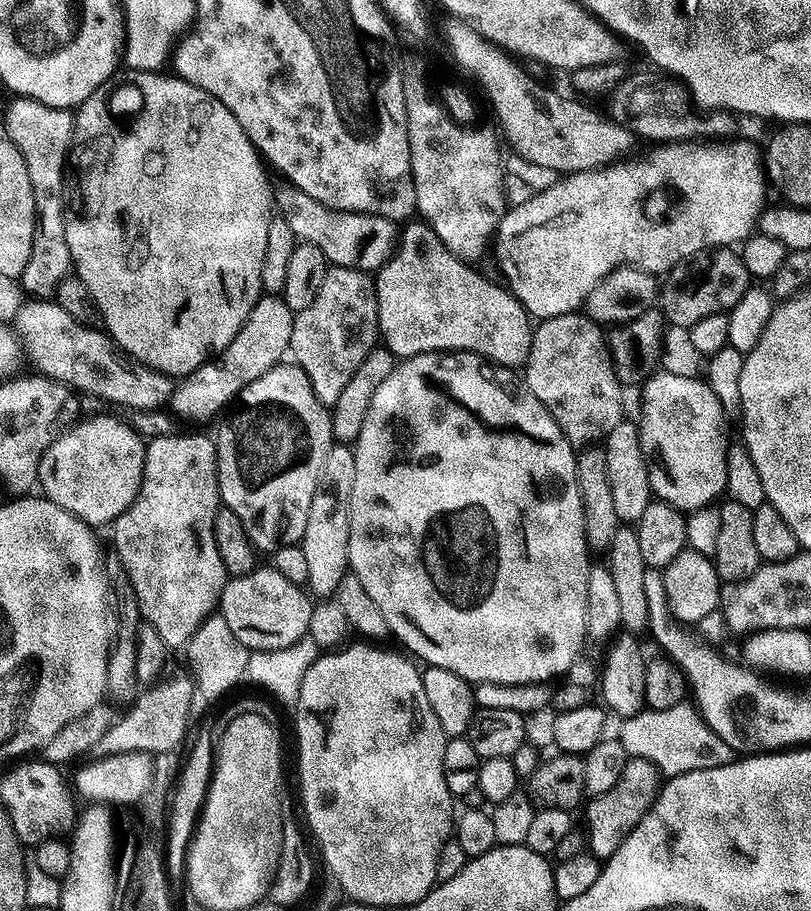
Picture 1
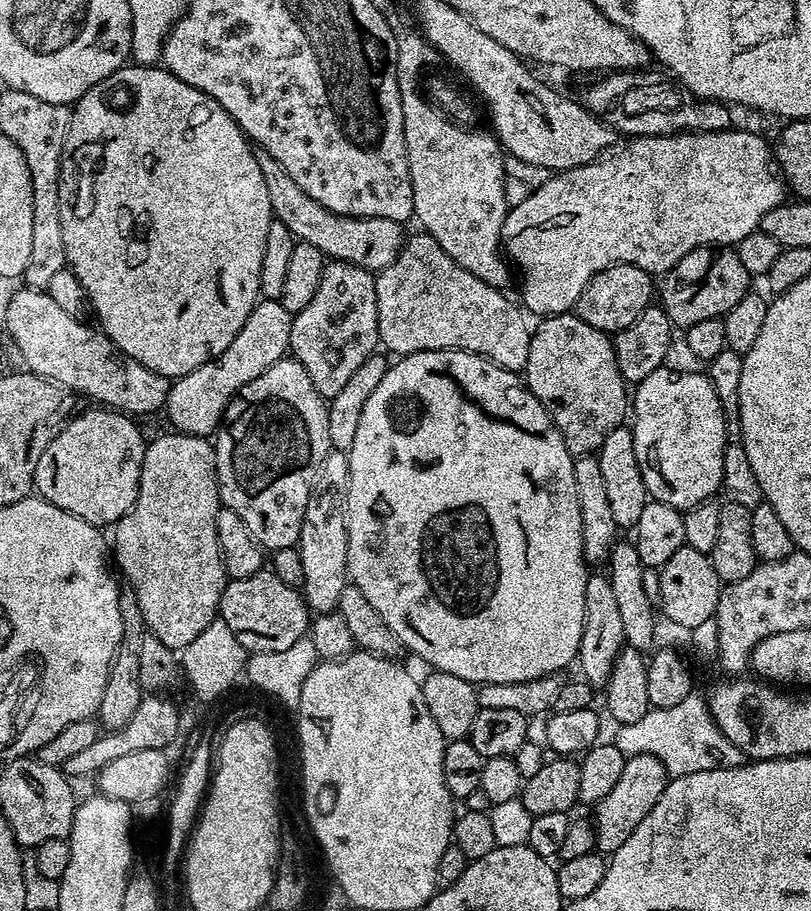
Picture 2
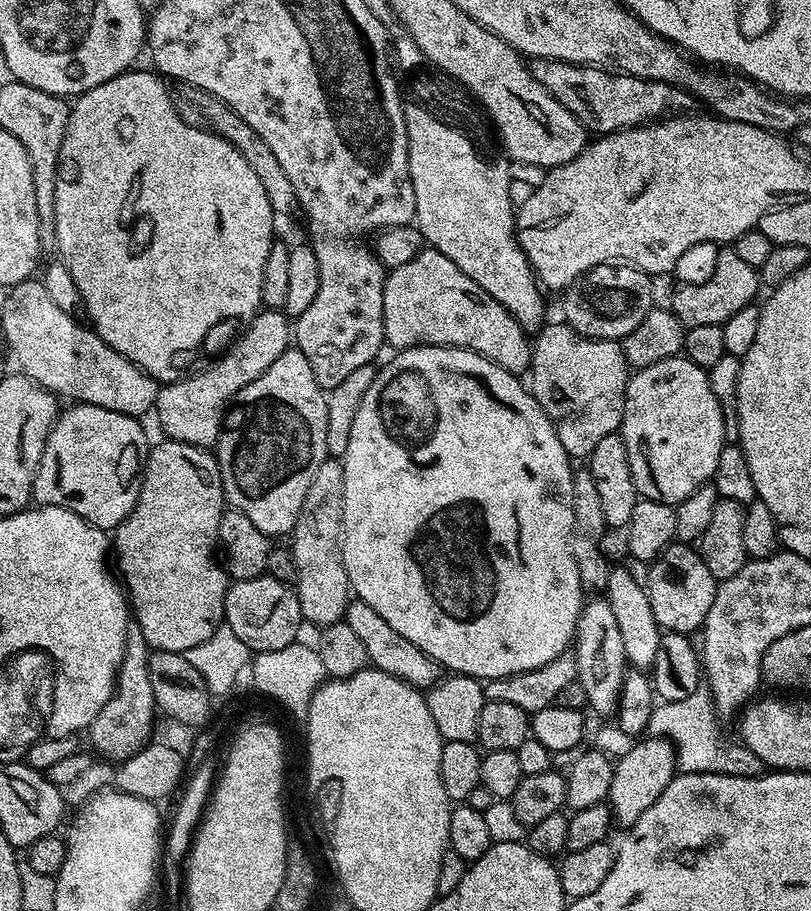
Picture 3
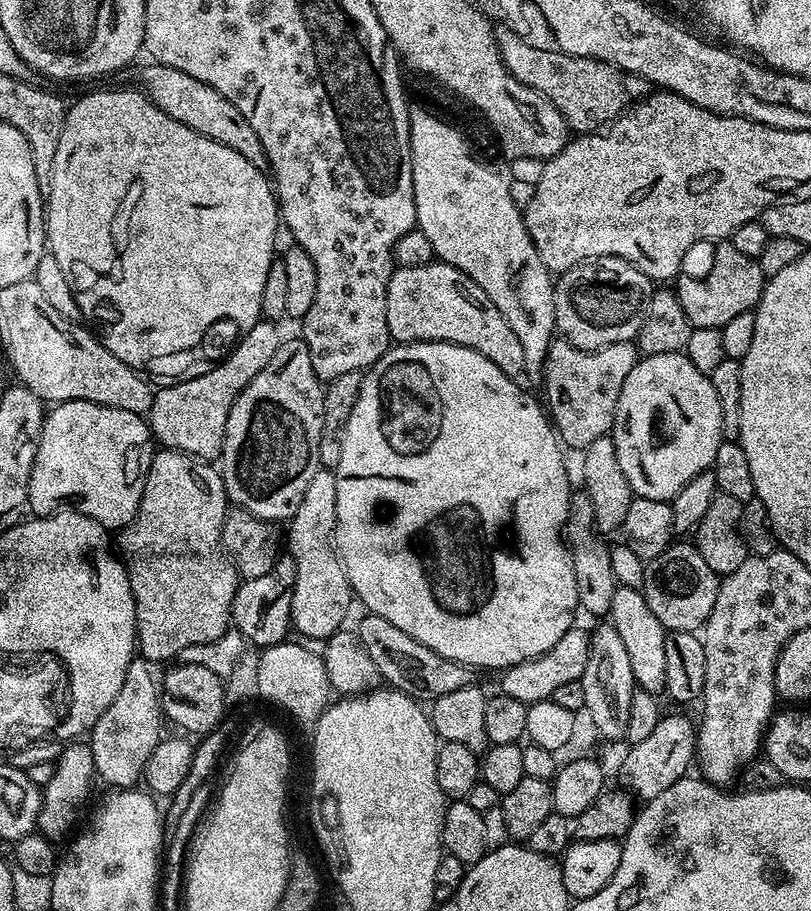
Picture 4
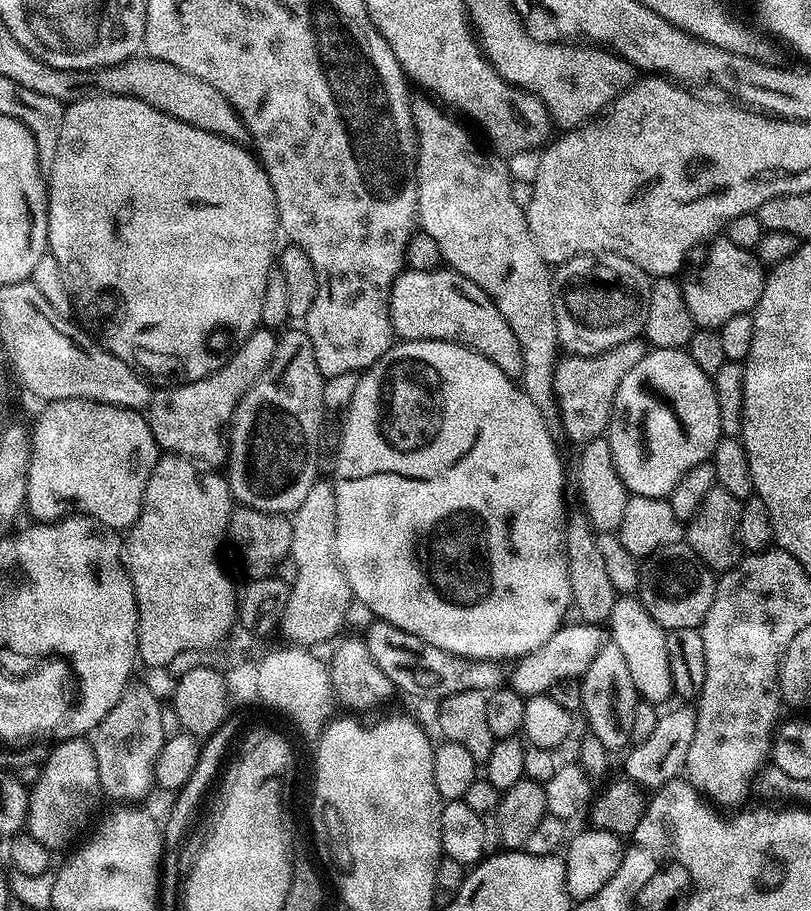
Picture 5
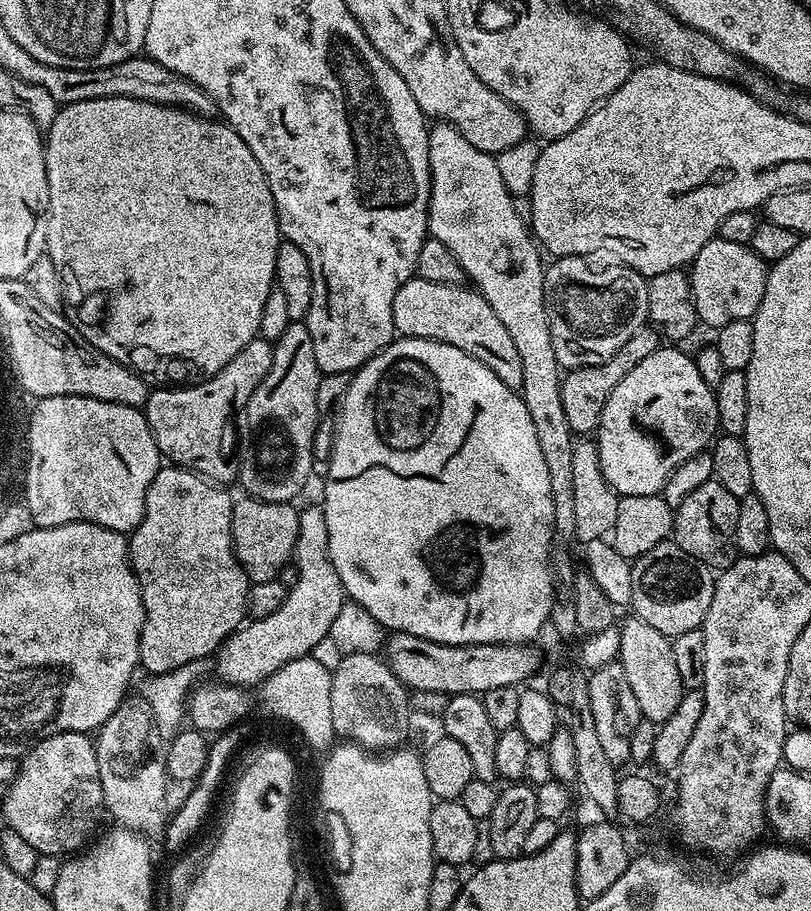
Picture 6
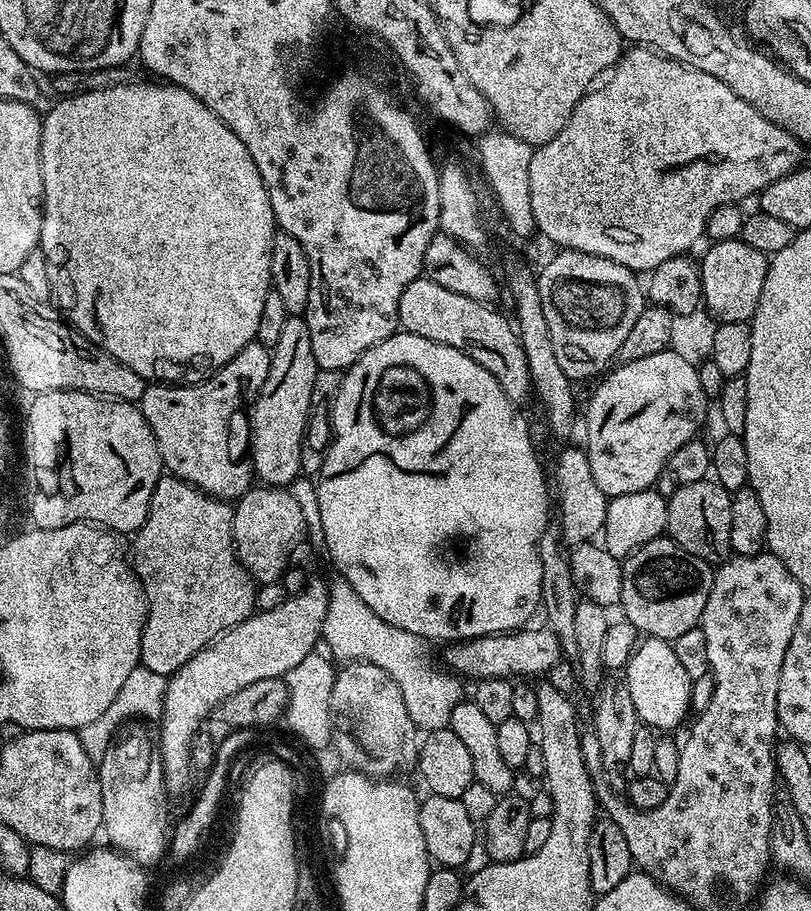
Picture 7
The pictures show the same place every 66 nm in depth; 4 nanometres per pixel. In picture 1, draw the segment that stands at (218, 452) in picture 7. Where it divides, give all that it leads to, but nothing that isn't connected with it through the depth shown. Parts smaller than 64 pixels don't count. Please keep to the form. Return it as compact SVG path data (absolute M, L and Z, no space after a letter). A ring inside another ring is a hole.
M261 295L254 310L250 310L247 322L238 330L234 342L230 342L226 351L213 356L198 370L179 381L172 392L171 411L198 420L216 415L231 400L235 401L241 390L254 382L254 378L262 378L266 370L281 363L289 355L293 334L294 314L290 306L286 306L286 302L279 295Z

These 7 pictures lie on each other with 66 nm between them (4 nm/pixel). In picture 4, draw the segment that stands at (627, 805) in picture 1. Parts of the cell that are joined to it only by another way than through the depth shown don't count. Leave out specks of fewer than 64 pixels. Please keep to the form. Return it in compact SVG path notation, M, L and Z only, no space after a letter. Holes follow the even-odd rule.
M661 715L658 726L643 742L631 745L620 764L620 780L633 797L647 802L658 798L662 790L674 786L683 776L689 775L696 755L696 733L694 724L684 716Z

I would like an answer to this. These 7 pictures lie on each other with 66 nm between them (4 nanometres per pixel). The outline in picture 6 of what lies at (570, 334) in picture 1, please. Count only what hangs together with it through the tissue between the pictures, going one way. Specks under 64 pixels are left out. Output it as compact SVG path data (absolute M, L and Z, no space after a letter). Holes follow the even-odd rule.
M645 326L630 334L630 342L626 342L626 346L622 346L622 350L613 354L604 365L571 369L560 381L560 393L562 410L566 410L566 422L572 427L573 433L595 433L602 418L602 406L606 398L610 398L610 390L614 390L614 386L618 386L618 382L622 382L622 378L626 378L626 374L630 374L630 370L634 370L634 366L638 366L642 358L650 358L650 354L654 354L661 347L662 337L659 331Z

